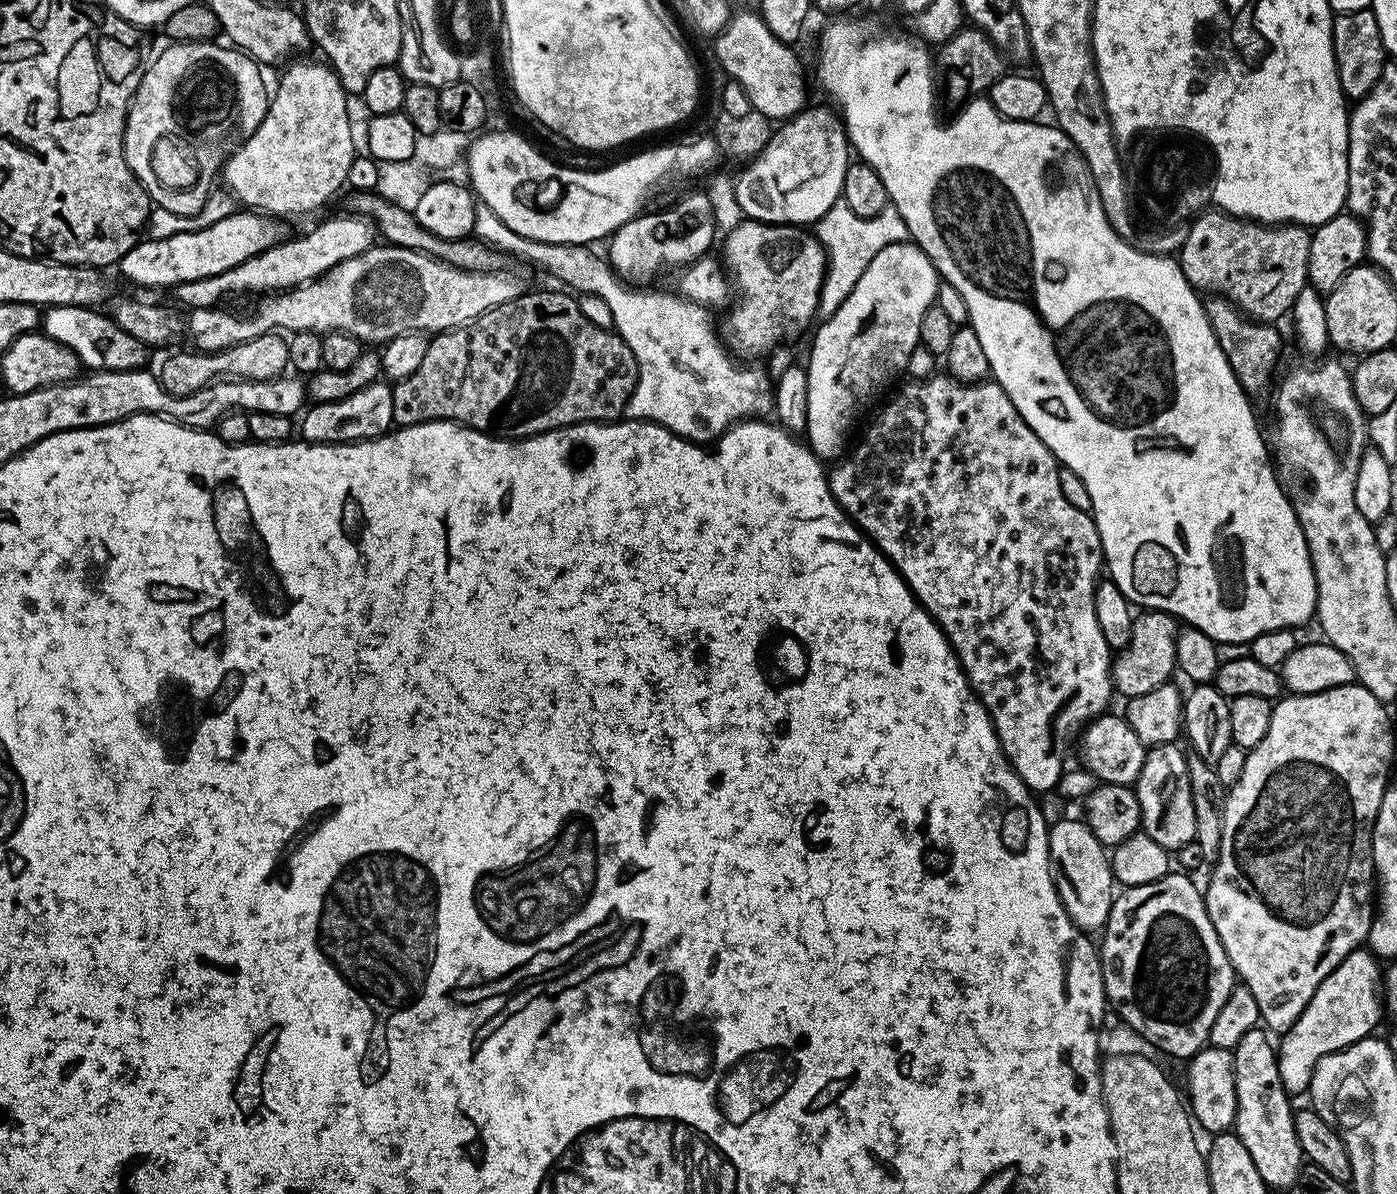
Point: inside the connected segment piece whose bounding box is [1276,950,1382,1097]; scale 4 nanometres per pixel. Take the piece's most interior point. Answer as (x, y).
(1346, 1008)

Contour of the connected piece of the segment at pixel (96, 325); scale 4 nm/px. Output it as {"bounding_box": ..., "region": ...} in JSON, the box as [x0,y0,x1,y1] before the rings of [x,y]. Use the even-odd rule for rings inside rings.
{"bounding_box":[42,304,149,372],"region":[[[58,304],[49,307],[42,316],[42,331],[45,336],[54,338],[54,342],[62,342],[80,359],[81,365],[88,370],[117,372],[118,370],[134,370],[147,365],[149,349],[134,334],[126,334],[112,321],[111,315],[104,316],[95,307],[83,308],[73,304]]]}

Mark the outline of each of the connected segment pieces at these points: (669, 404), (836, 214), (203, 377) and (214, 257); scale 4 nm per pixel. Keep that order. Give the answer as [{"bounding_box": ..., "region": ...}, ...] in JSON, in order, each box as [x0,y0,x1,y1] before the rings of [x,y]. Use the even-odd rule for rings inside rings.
[{"bounding_box":[474,206,774,442],"region":[[[483,206],[477,207],[476,210],[476,231],[474,233],[475,239],[479,240],[481,244],[487,244],[489,248],[496,249],[497,252],[501,254],[507,254],[509,252],[512,256],[517,256],[520,260],[529,260],[532,264],[537,264],[540,268],[545,268],[552,276],[557,276],[564,285],[569,289],[581,288],[579,291],[581,293],[597,296],[602,298],[606,302],[606,306],[610,306],[610,314],[614,314],[613,327],[615,331],[622,337],[626,342],[626,346],[630,346],[630,350],[634,354],[636,359],[636,365],[638,366],[638,378],[636,379],[636,389],[632,391],[632,396],[628,400],[628,404],[624,408],[624,416],[629,420],[649,420],[651,424],[660,424],[663,428],[669,428],[676,436],[681,436],[684,440],[690,440],[693,442],[708,442],[704,440],[709,440],[709,442],[715,441],[717,438],[724,435],[733,424],[745,419],[745,418],[760,418],[765,414],[764,412],[764,396],[771,397],[774,392],[774,384],[768,376],[760,368],[739,368],[730,357],[724,353],[724,348],[726,349],[726,344],[723,339],[720,340],[716,337],[716,332],[712,329],[712,316],[713,313],[709,309],[705,308],[703,304],[696,304],[692,300],[686,300],[683,296],[679,294],[673,294],[671,296],[668,292],[635,292],[635,287],[626,286],[625,281],[621,277],[617,276],[615,272],[612,271],[612,265],[608,263],[607,259],[598,257],[592,253],[593,249],[591,247],[585,246],[583,244],[547,244],[546,242],[534,242],[530,238],[522,238],[522,234],[514,234],[514,230],[510,230],[510,226],[506,226],[502,222],[502,218],[498,218],[498,214],[494,214],[494,210],[485,208]]]},{"bounding_box":[814,200,909,320],"region":[[[842,200],[837,201],[823,218],[816,221],[814,235],[826,253],[826,275],[817,308],[817,315],[824,320],[837,312],[838,306],[849,296],[858,278],[862,278],[866,266],[874,254],[878,254],[878,250],[891,244],[903,244],[909,239],[906,222],[896,208],[886,207],[877,216],[859,216]]]},{"bounding_box":[158,331,289,396],"region":[[[275,331],[268,332],[262,337],[236,344],[220,352],[176,352],[168,356],[160,364],[158,375],[160,385],[171,396],[189,396],[198,390],[207,388],[221,378],[233,380],[274,380],[277,376],[285,375],[289,367],[288,341],[283,335]]]},{"bounding_box":[118,210,289,288],"region":[[[238,210],[230,214],[230,218],[222,218],[222,222],[214,222],[214,226],[206,226],[197,232],[183,232],[174,234],[170,238],[161,240],[141,239],[120,259],[118,271],[132,284],[140,288],[168,288],[177,284],[194,282],[198,278],[210,278],[214,274],[222,274],[258,254],[262,254],[267,248],[275,244],[281,244],[289,235],[288,228],[283,219],[267,214],[261,214],[255,210]]]}]

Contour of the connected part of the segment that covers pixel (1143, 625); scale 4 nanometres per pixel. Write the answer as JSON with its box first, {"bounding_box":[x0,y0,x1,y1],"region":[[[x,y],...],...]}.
{"bounding_box":[1112,610,1178,698],"region":[[[1144,610],[1132,621],[1130,642],[1115,653],[1112,661],[1112,682],[1117,693],[1124,698],[1150,694],[1150,690],[1173,679],[1176,667],[1176,633],[1178,621],[1166,612]]]}

